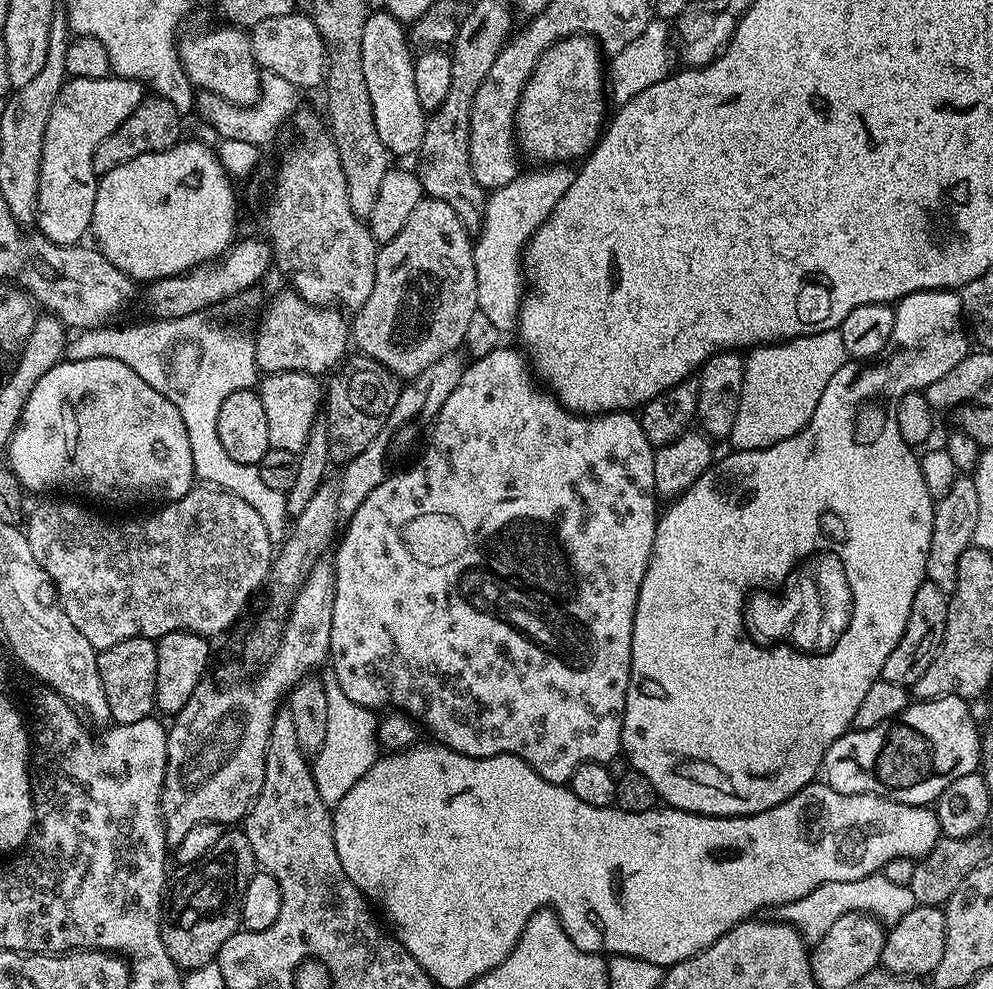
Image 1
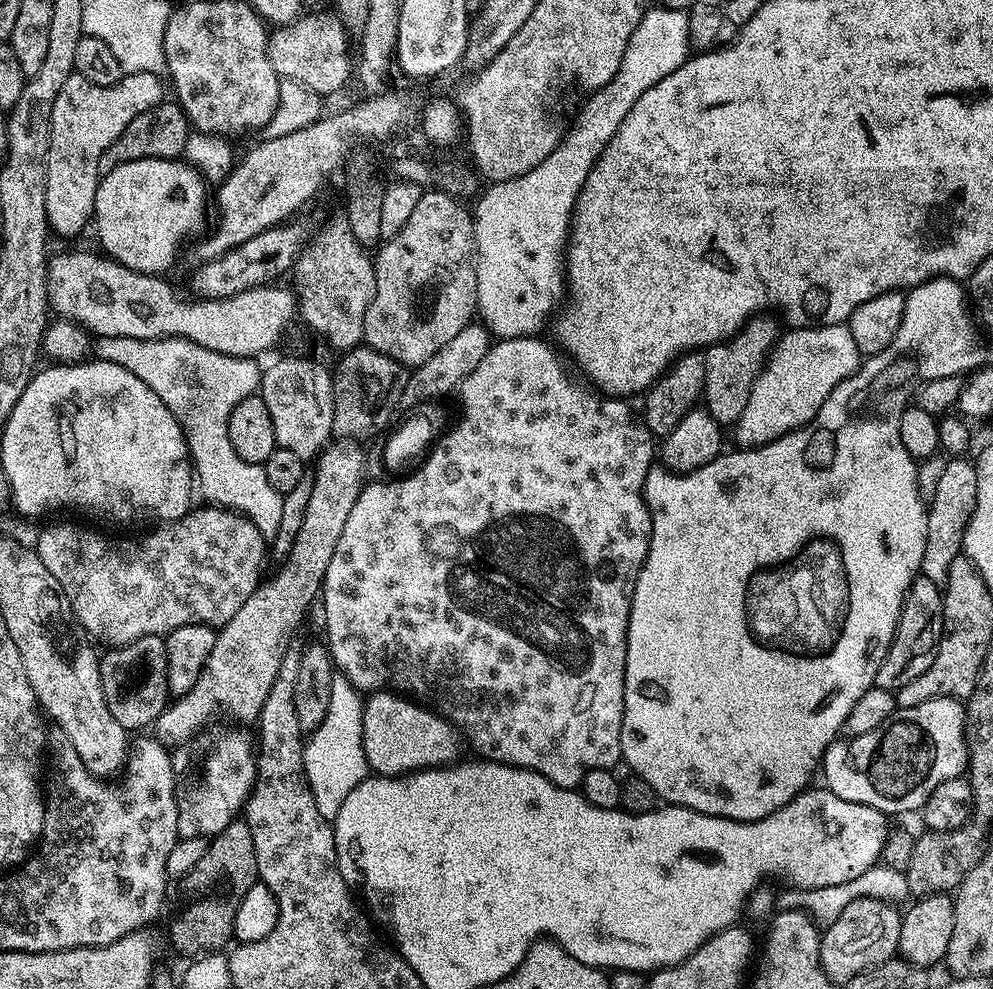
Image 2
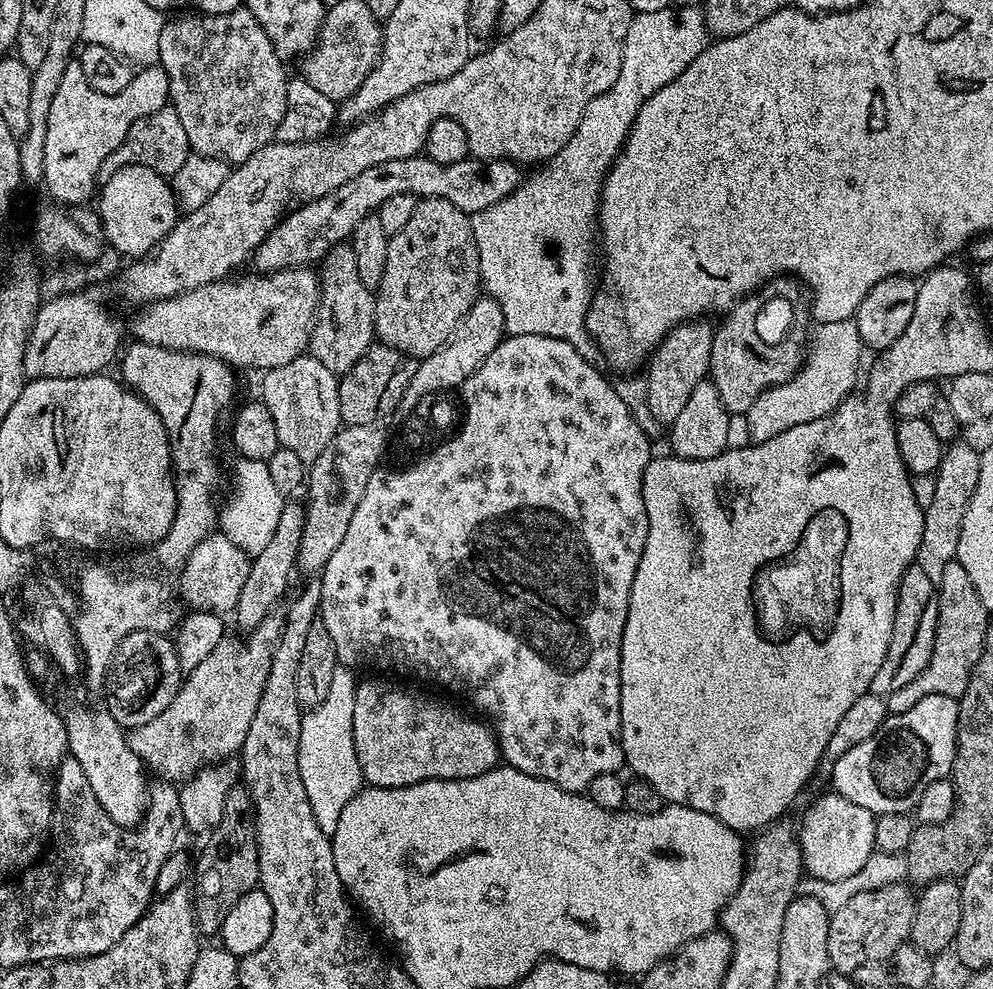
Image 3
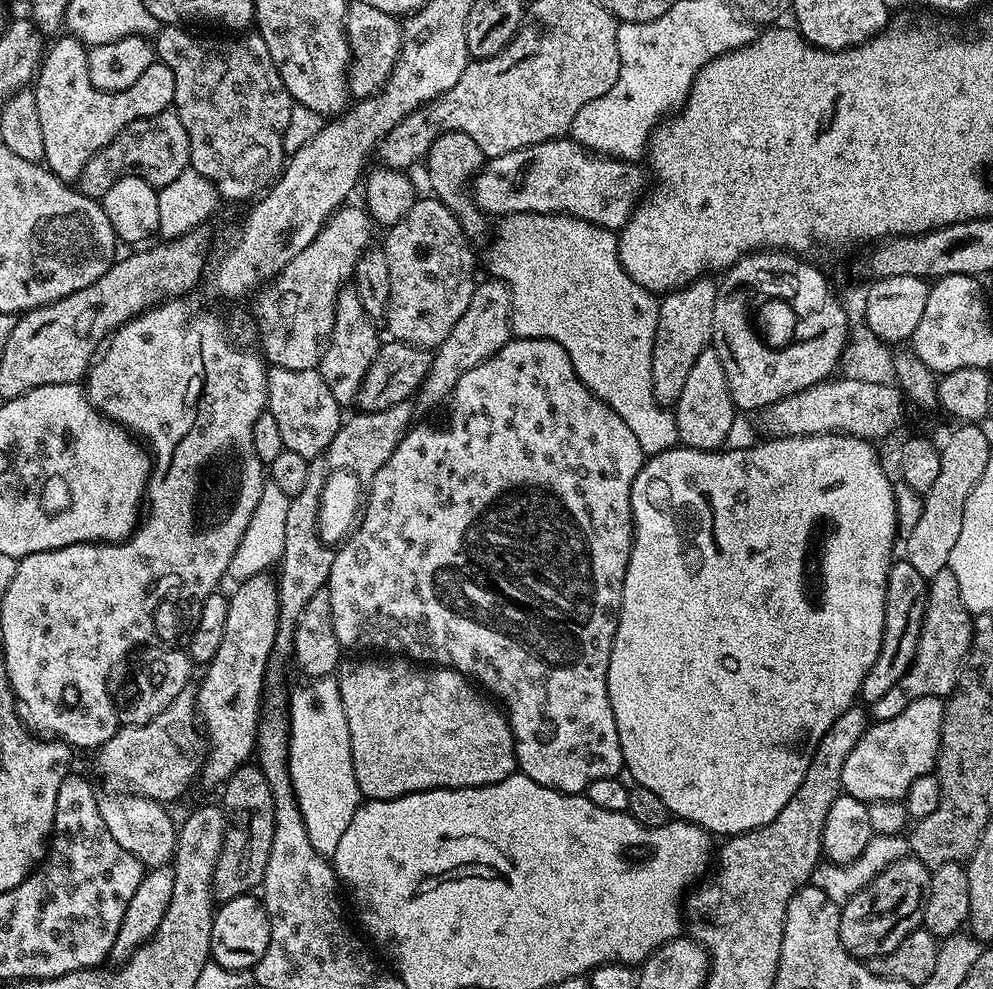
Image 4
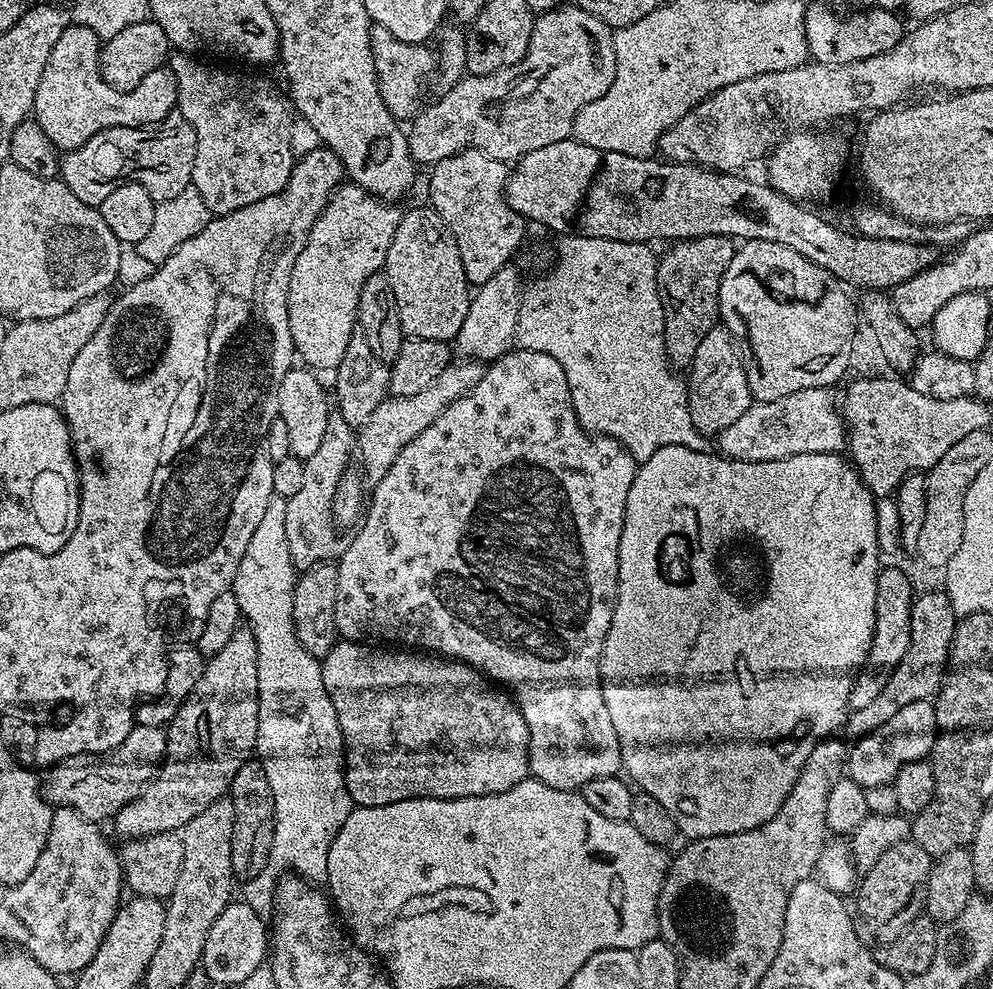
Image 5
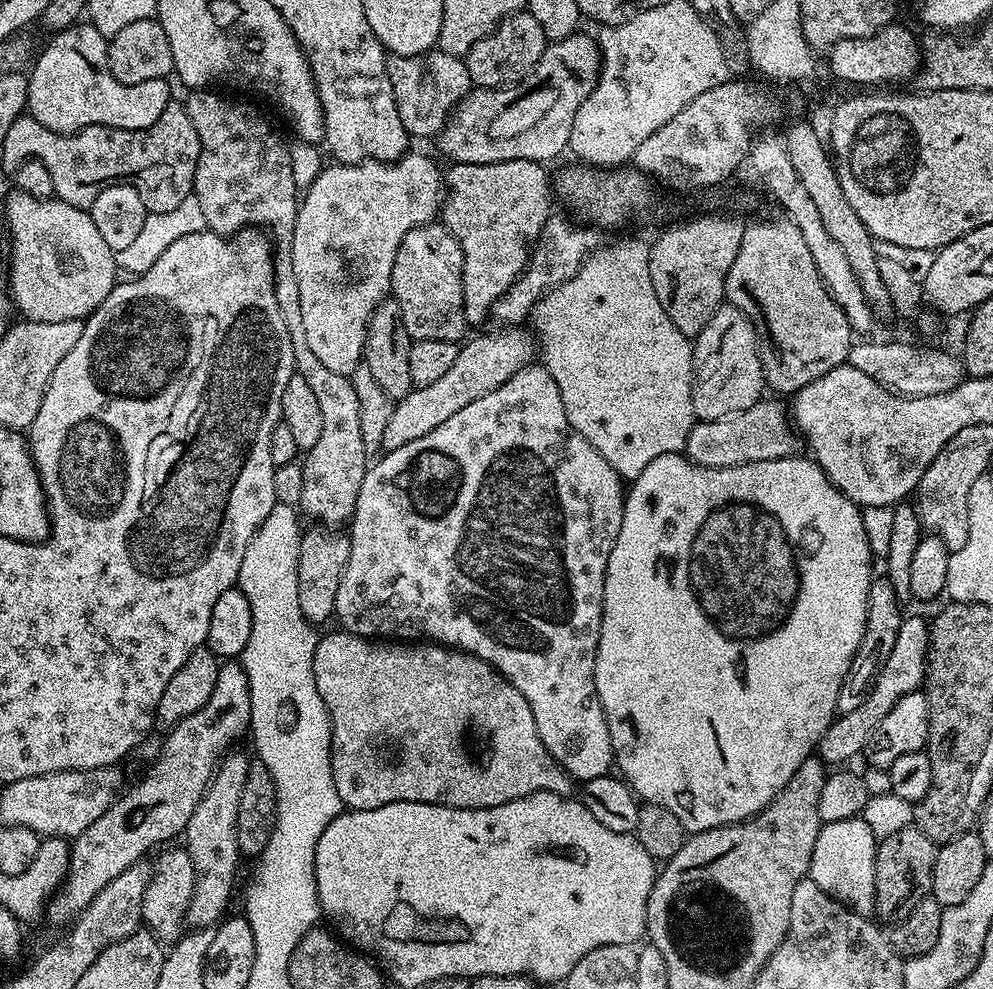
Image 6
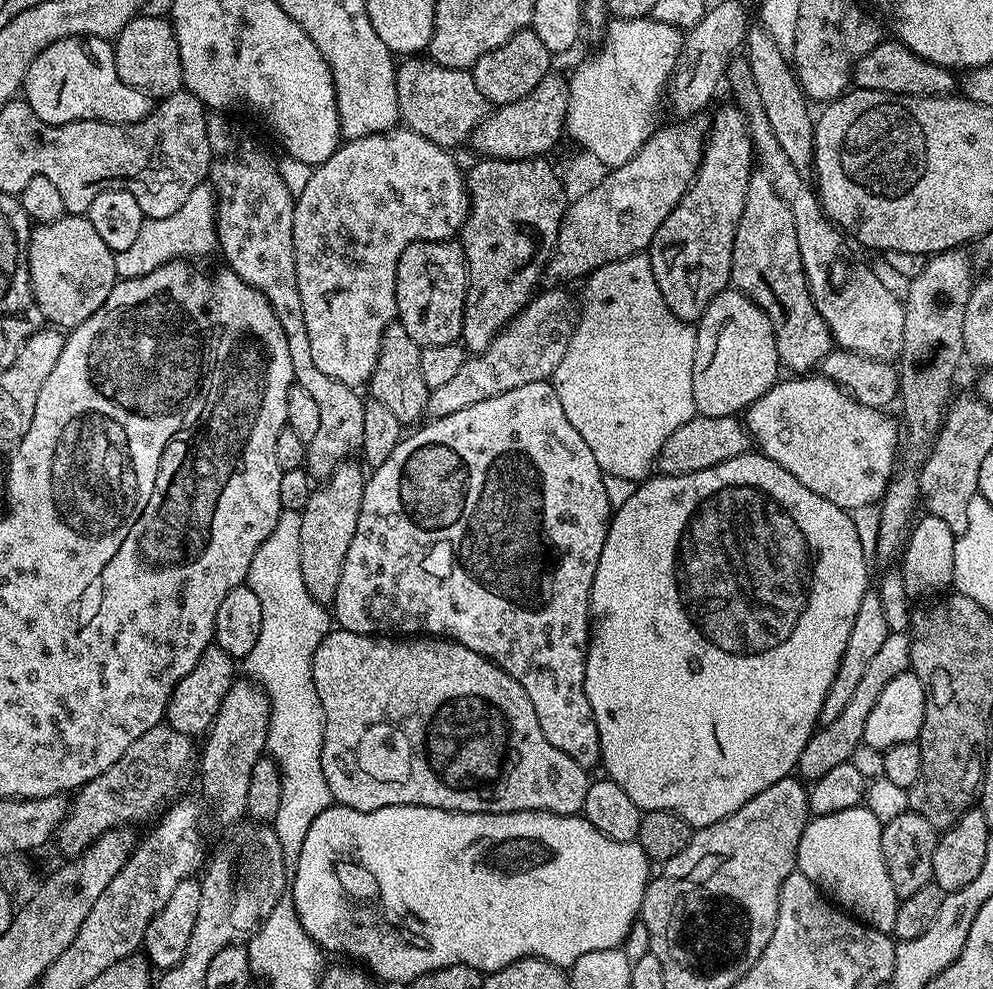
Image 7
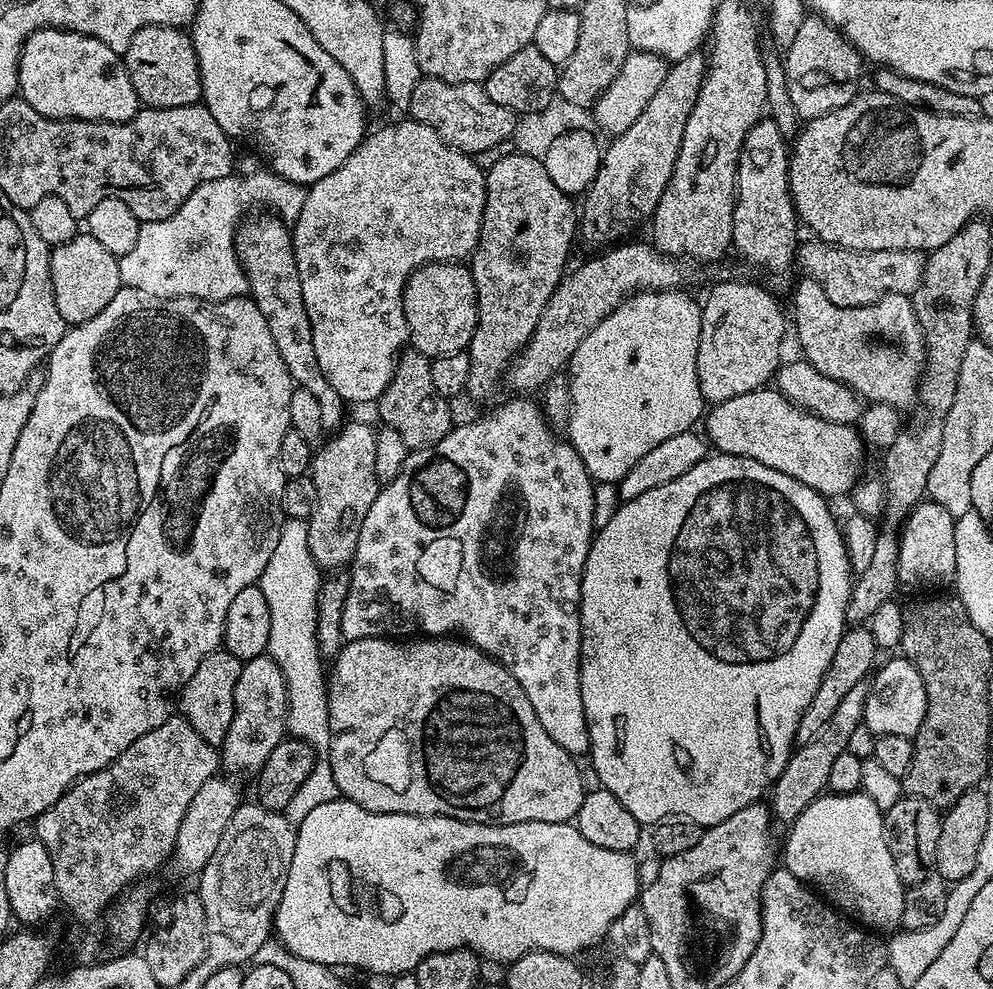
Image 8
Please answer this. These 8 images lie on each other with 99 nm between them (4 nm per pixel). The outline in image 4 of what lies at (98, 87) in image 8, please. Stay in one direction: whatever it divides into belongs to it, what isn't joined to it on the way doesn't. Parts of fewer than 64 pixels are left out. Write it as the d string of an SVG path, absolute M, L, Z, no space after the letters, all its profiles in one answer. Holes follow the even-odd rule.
M60 34L43 53L34 77L34 91L46 145L43 163L59 180L76 182L92 155L105 148L123 128L130 126L130 122L173 107L174 74L170 66L157 62L130 86L130 90L103 92L90 82L88 48L76 36Z

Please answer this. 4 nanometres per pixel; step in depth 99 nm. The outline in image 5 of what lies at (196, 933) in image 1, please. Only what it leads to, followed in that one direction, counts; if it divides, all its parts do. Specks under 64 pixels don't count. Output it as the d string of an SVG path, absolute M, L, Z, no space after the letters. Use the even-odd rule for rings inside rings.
M259 759L247 760L234 774L234 782L230 789L234 802L234 838L230 838L230 858L232 859L232 875L237 881L247 882L254 879L268 865L268 851L274 842L274 794L270 794L270 781L266 778L266 770Z

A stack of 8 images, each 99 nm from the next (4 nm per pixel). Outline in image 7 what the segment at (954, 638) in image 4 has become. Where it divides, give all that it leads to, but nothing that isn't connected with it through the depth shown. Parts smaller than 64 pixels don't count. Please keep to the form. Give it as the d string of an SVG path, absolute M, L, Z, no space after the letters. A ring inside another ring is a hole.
M889 632L886 642L882 642L882 647L873 656L867 657L865 664L868 665L865 666L864 673L857 678L848 701L840 708L840 713L828 725L825 723L817 727L806 742L798 765L799 775L805 781L815 782L818 778L822 778L822 774L834 770L834 766L851 761L855 748L863 741L866 718L870 718L870 710L874 710L878 694L882 694L886 682L890 682L898 674L909 671L911 646L912 641L908 632Z

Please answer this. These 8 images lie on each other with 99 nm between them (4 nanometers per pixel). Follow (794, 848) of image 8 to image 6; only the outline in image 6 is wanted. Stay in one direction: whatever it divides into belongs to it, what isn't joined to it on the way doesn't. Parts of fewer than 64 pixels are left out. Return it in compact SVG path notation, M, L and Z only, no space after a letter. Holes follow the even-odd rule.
M862 818L830 822L821 827L818 842L814 842L814 854L810 858L808 876L828 896L846 905L859 916L871 917L876 911L876 836Z

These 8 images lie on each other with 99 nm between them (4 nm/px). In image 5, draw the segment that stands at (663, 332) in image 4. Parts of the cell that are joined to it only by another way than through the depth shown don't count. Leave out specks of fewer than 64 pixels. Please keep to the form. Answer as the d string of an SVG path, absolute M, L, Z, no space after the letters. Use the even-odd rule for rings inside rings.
M695 236L692 240L673 243L669 248L672 249L665 256L657 259L656 285L664 311L664 349L668 362L673 369L684 370L691 365L694 354L698 354L698 342L702 342L702 338L706 338L706 334L717 323L722 274L726 266L730 266L730 258L734 258L737 245L726 236Z

